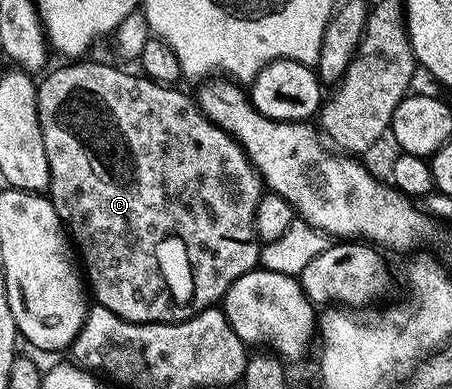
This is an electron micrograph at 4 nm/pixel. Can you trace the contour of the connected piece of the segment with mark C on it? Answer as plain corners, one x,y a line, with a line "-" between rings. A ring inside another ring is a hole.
77,59
72,63
61,63
65,65
59,66
58,69
51,70
50,68
44,74
46,77
36,82
37,121
41,124
43,147
47,147
47,163
49,164
47,196
52,201
62,225
65,226
79,254
79,261
81,257
80,264
83,266
92,300
96,304
107,307
107,311
119,315
125,321
133,321
136,325
184,321
186,317
194,317
205,309
214,308
224,298
231,283
235,283
235,279
258,268
262,242
255,232
255,215
263,196
262,179
257,173
257,168
249,162
249,156
242,151
241,144
227,131
217,126
214,121
210,121
201,112
201,108
197,106
196,100
190,94
188,97
187,94
180,93
177,87
161,84
137,73
136,77
135,74
128,73
125,69
104,65
101,61
89,60
-
205,149
218,149
221,152
221,182
218,183
217,189
197,189
201,185
201,169
197,166
197,160
204,155
-
184,217
185,237
180,237
177,234
176,221
181,221

